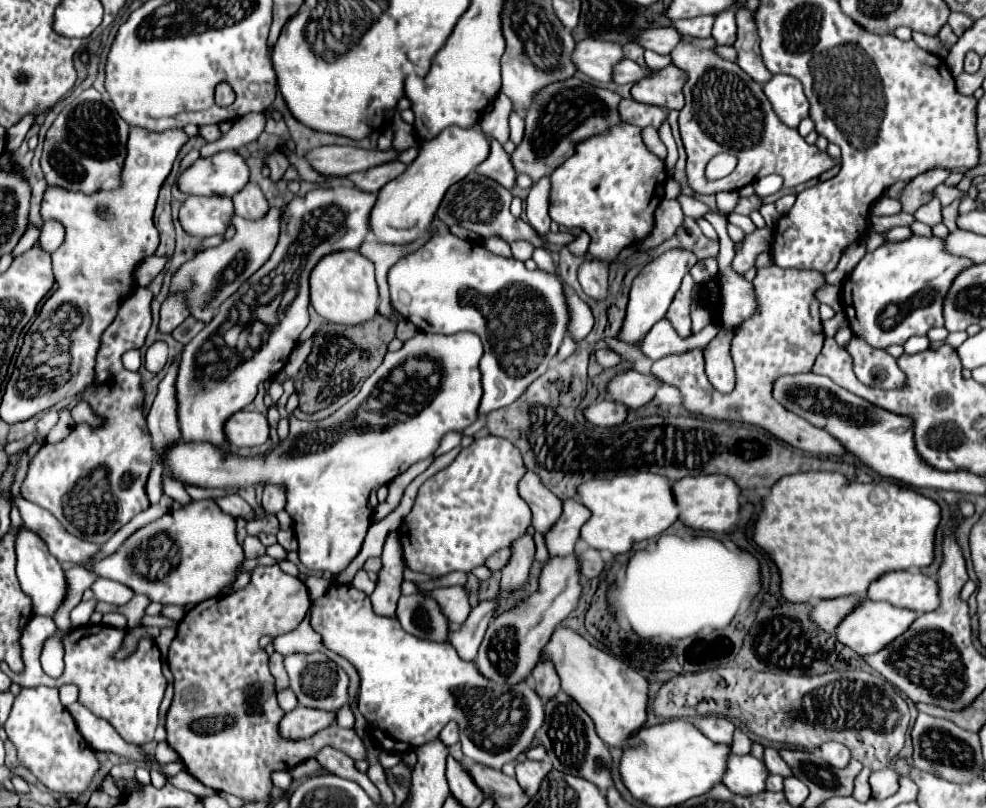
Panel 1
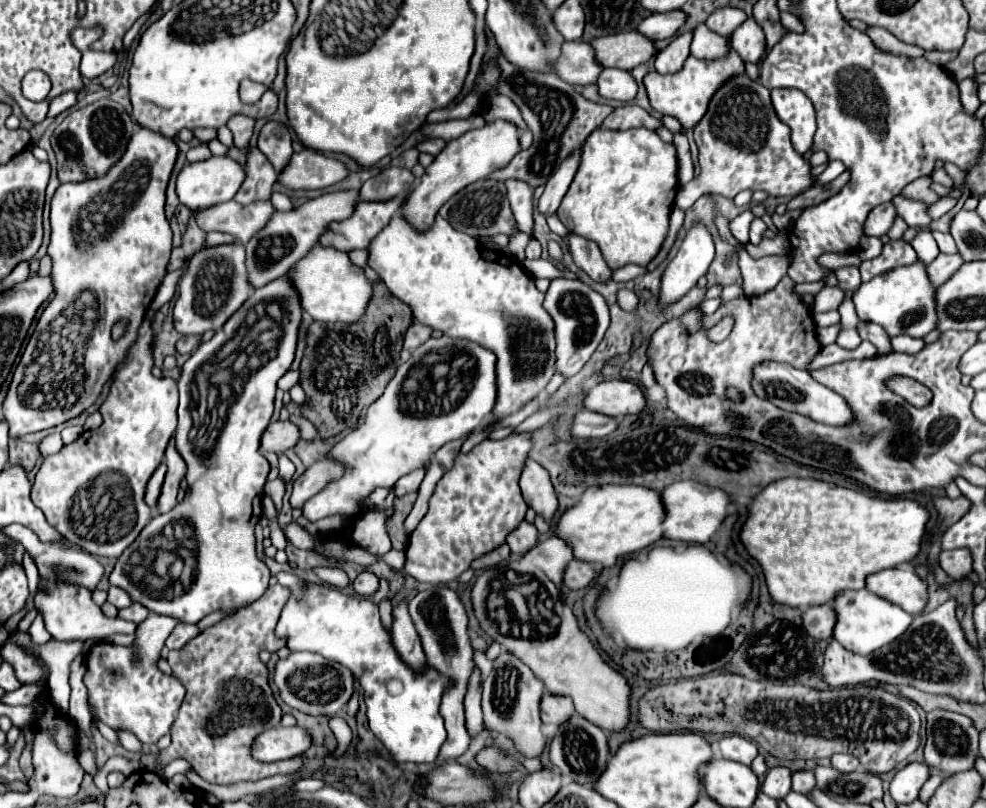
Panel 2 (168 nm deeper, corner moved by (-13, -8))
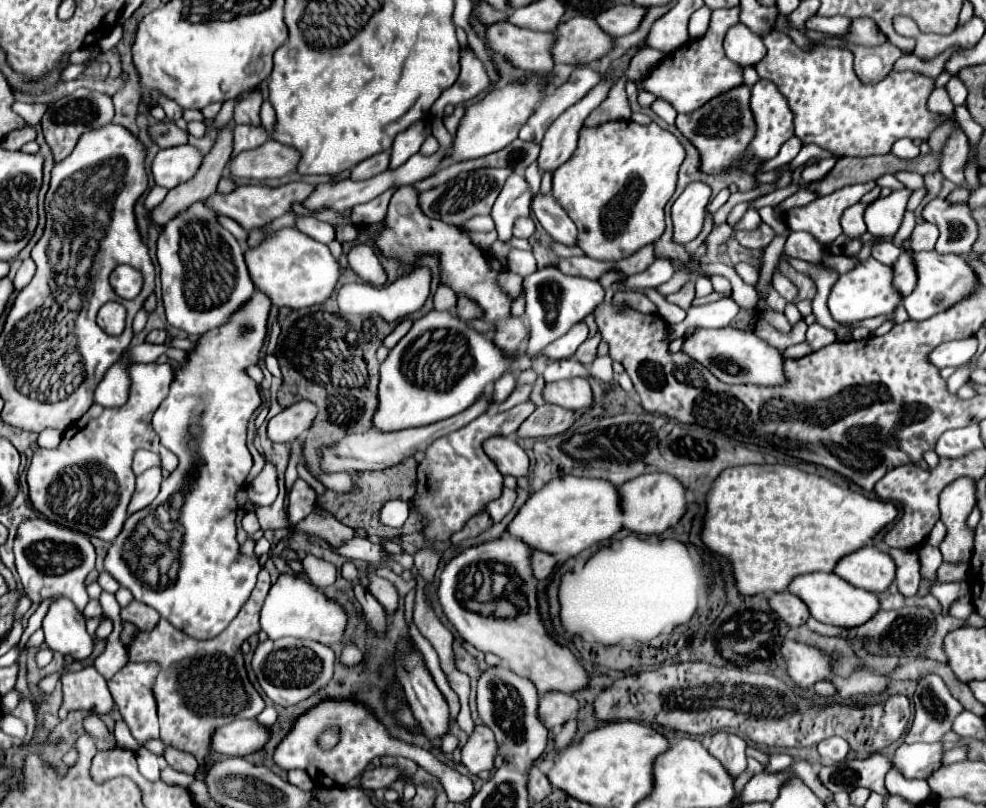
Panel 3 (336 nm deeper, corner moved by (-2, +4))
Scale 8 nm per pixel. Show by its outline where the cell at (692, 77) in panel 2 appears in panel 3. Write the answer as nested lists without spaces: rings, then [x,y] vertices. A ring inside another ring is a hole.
[[[741,7],[713,11],[711,25],[701,39],[689,41],[683,47],[679,47],[677,51],[673,51],[671,55],[667,55],[649,73],[649,77],[645,81],[639,81],[637,85],[651,91],[653,95],[669,101],[677,109],[677,113],[691,113],[691,111],[703,107],[703,103],[711,101],[715,95],[721,95],[721,91],[739,87],[743,83],[743,69],[739,65],[731,63],[731,59],[727,59],[727,55],[723,51],[725,33],[729,31],[729,27],[739,23],[739,13],[741,13]]]

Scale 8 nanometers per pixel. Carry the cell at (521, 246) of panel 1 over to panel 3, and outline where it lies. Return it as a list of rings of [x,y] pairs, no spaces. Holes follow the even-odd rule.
[[[519,217],[519,219],[515,221],[513,237],[529,239],[533,233],[535,233],[535,223],[533,223],[533,219],[531,219],[531,217]]]

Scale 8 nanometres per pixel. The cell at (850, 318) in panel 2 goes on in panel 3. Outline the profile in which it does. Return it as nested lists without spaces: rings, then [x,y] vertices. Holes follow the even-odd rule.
[[[879,241],[871,247],[871,255],[885,265],[893,265],[897,261],[897,257],[901,255],[901,251],[891,241]]]

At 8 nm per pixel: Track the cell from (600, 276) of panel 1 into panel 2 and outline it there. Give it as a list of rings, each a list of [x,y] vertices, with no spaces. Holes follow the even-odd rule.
[[[570,233],[568,237],[570,237],[570,253],[572,253],[574,263],[584,273],[588,273],[590,279],[596,283],[612,281],[612,269],[602,259],[598,245],[594,245],[590,239],[584,239],[584,237],[574,235],[574,233]]]

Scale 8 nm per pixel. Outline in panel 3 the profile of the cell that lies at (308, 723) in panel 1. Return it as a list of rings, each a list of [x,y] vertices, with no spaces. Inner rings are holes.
[[[237,719],[235,723],[227,723],[227,727],[221,727],[219,731],[215,731],[215,735],[211,735],[211,749],[219,755],[251,755],[255,751],[259,751],[269,739],[269,729],[261,727],[255,719]]]

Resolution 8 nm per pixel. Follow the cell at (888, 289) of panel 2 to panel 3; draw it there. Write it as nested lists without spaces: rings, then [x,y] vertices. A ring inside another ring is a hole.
[[[869,257],[865,263],[857,265],[855,269],[839,275],[835,285],[831,287],[829,301],[827,301],[833,319],[837,323],[855,323],[877,315],[891,315],[893,309],[901,303],[901,295],[893,289],[891,279],[893,279],[891,267],[879,263],[873,257]]]

